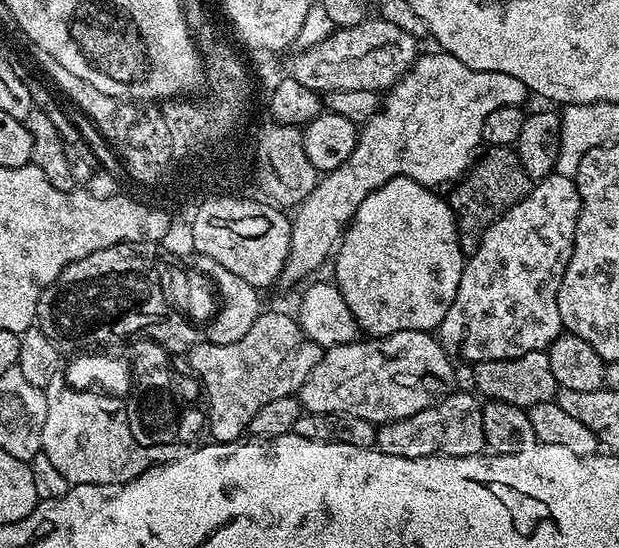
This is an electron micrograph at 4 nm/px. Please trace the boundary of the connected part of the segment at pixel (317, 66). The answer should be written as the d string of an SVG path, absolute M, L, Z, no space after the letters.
M366 19L346 29L334 28L329 37L293 57L288 72L303 87L322 94L335 91L388 91L413 66L419 56L419 42L407 31L380 19Z

